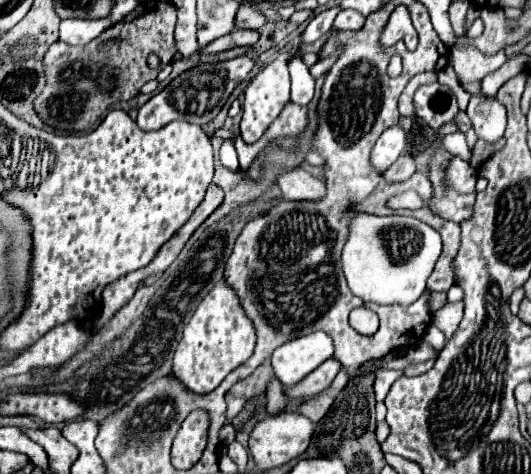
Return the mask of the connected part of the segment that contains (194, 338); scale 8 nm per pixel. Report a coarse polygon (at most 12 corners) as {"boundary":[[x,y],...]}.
{"boundary":[[220,281],[200,301],[174,357],[198,395],[252,355],[256,333]]}

